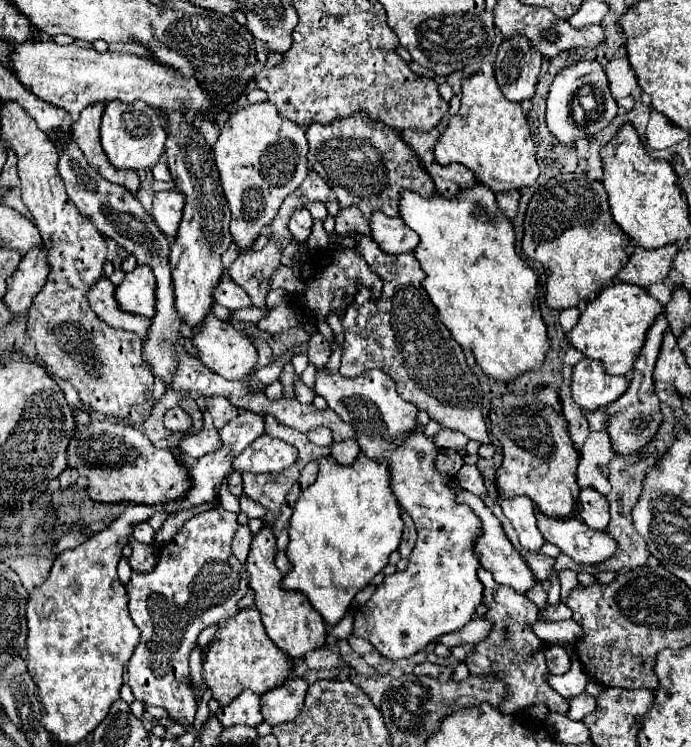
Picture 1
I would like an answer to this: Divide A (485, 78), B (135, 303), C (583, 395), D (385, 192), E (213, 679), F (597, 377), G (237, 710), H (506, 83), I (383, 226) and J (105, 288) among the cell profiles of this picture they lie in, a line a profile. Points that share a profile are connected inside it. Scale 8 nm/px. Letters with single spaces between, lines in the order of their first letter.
A
B
C F
D
E
G
H
I
J

